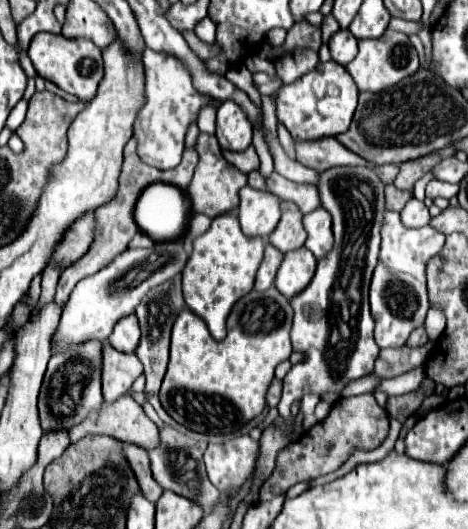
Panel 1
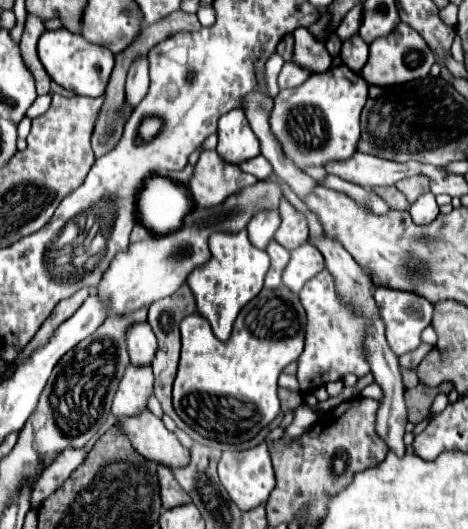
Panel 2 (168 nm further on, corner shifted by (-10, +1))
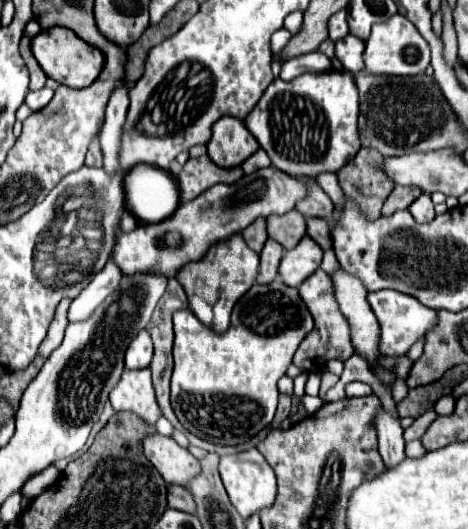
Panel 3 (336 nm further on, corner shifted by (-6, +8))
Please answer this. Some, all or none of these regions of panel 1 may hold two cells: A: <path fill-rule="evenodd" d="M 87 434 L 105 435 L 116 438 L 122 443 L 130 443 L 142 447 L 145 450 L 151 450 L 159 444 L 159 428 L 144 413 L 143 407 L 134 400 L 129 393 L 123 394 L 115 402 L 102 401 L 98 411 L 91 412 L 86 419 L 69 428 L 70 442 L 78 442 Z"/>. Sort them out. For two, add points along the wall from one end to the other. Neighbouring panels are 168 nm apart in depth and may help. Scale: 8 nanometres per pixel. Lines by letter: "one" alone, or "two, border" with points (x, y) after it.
A: one

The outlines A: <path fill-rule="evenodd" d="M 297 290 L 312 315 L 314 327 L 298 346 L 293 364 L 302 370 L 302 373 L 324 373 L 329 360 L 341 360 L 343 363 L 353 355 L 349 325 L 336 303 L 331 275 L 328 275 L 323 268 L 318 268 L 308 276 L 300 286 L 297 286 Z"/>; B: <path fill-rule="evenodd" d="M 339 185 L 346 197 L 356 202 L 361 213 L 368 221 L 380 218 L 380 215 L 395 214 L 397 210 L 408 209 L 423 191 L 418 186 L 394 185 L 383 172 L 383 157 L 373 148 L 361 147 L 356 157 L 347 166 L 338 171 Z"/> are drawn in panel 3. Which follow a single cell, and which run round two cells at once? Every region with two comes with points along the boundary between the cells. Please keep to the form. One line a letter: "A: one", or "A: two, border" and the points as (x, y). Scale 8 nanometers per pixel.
A: one
B: two, border (394, 185), (381, 207), (382, 214)

